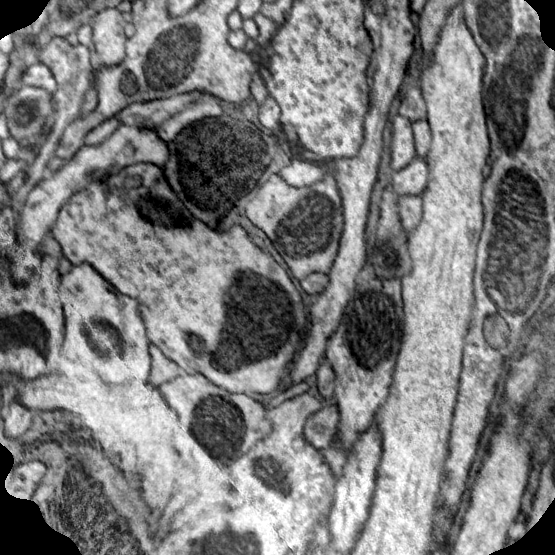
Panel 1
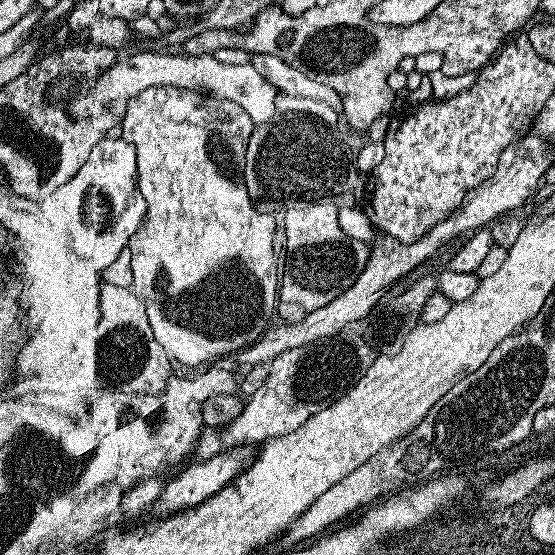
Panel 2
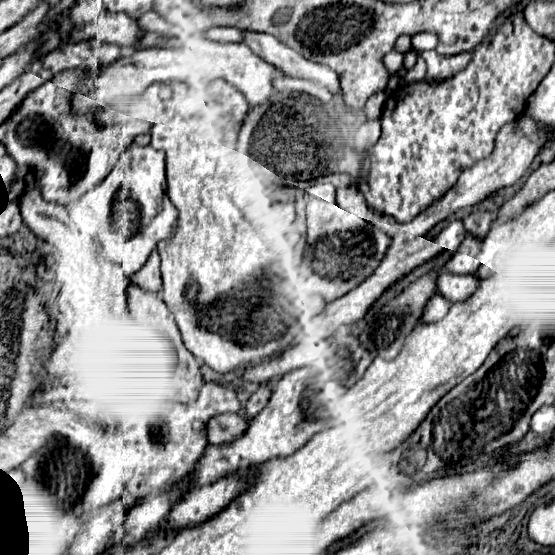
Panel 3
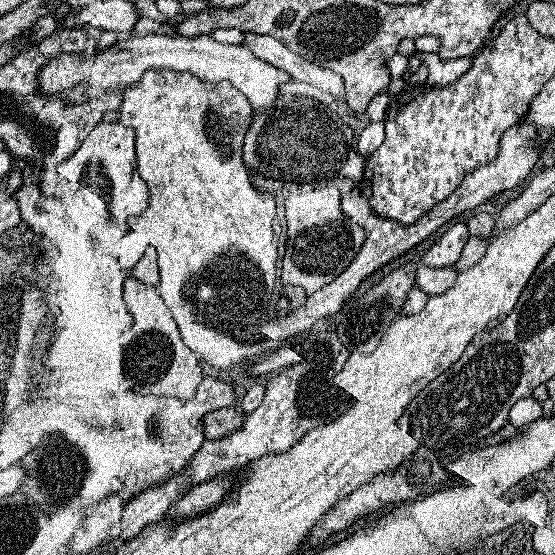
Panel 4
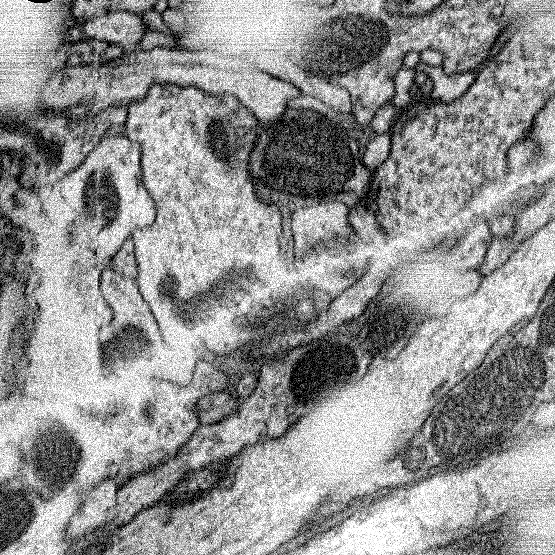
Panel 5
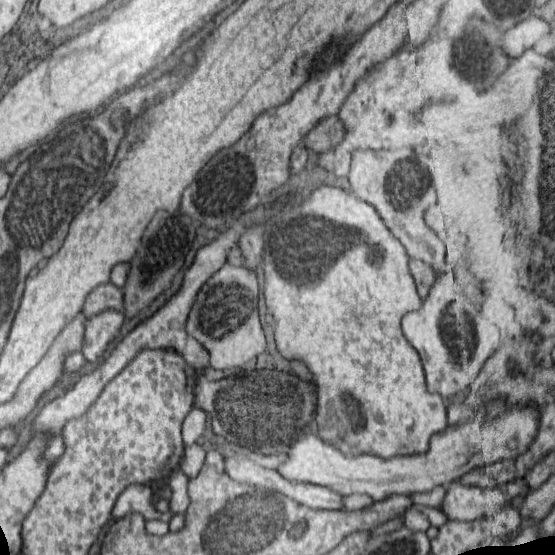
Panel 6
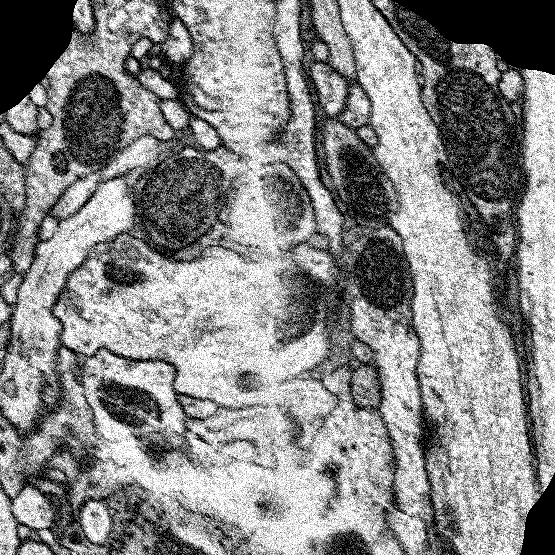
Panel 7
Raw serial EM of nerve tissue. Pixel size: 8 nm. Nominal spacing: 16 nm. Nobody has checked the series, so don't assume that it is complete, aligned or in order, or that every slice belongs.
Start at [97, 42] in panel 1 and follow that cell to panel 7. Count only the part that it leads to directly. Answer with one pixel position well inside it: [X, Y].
[23, 114]

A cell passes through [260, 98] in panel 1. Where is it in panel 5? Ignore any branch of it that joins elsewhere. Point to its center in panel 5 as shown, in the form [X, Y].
[382, 122]

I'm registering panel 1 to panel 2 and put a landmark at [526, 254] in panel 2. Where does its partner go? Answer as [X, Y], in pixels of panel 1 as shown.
[442, 106]

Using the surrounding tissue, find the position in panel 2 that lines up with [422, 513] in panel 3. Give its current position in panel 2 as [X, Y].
[428, 509]

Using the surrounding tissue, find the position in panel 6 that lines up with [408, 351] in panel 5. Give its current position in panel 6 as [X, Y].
[145, 222]

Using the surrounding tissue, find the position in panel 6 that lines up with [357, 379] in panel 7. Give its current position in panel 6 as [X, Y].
[324, 147]

